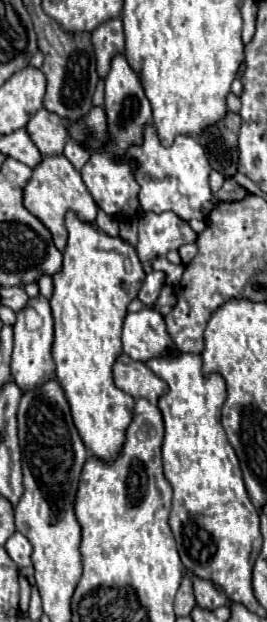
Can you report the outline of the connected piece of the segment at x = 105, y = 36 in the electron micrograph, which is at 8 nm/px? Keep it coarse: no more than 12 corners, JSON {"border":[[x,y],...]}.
{"border":[[121,19],[91,33],[97,73],[107,77],[111,59],[125,49]]}

